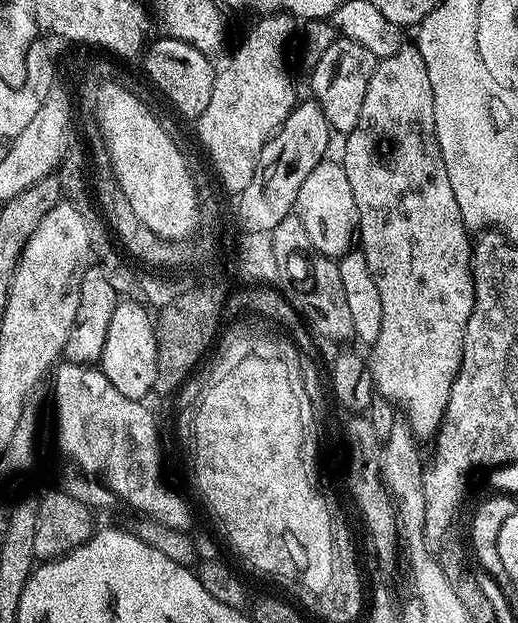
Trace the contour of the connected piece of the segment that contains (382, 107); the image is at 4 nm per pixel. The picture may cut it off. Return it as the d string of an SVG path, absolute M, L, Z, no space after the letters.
M402 43L397 53L383 57L377 61L377 69L371 74L371 82L367 82L367 94L363 98L363 111L359 114L359 122L355 130L345 137L345 173L347 182L351 182L351 194L355 194L357 207L357 232L359 233L359 251L367 258L367 270L371 270L371 278L375 278L375 286L379 289L379 298L383 301L383 327L379 330L379 338L367 352L369 372L373 376L373 387L386 400L390 400L398 409L405 411L409 424L425 436L436 433L445 418L445 407L449 401L452 384L463 358L463 338L467 330L467 322L471 318L471 310L475 302L475 286L473 285L473 266L471 263L471 236L465 233L466 217L459 214L459 202L455 202L455 190L451 190L451 178L447 174L447 166L443 162L443 154L439 150L439 142L435 134L435 106L431 94L431 78L427 78L427 62L423 54L419 54L416 43Z

